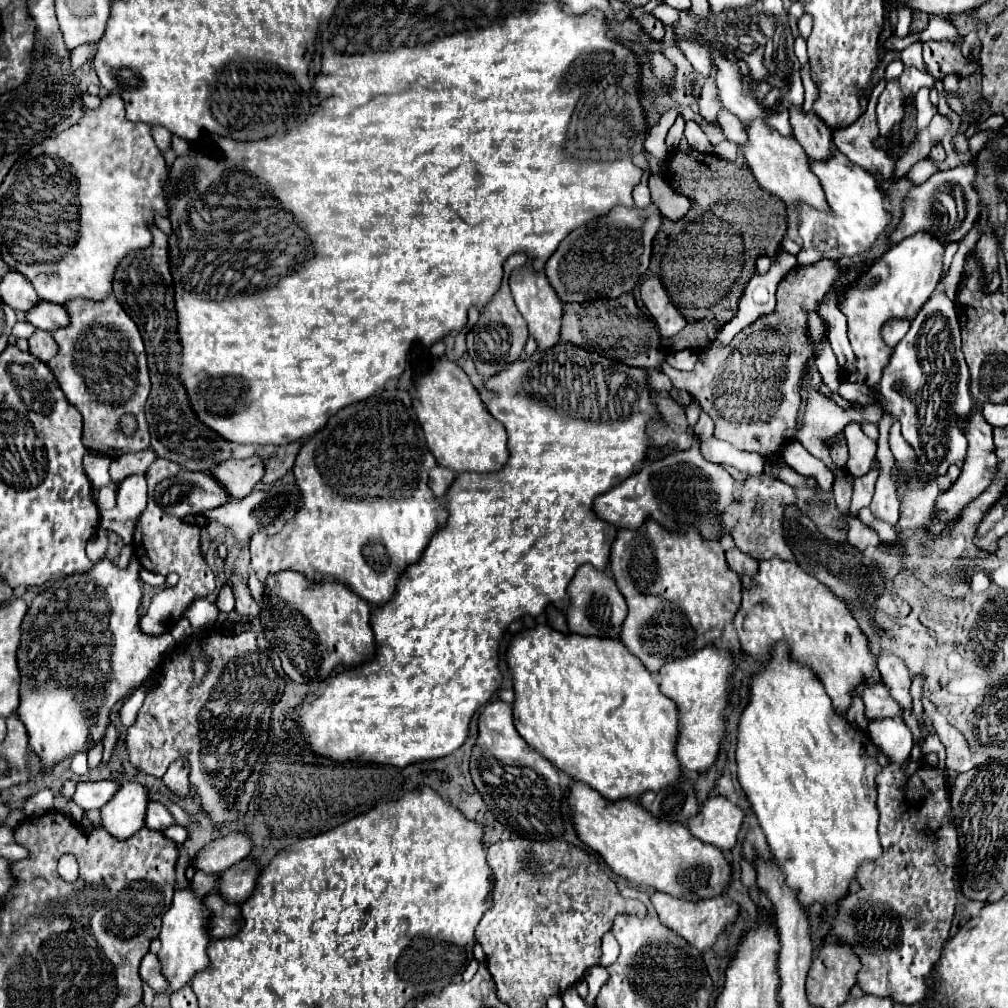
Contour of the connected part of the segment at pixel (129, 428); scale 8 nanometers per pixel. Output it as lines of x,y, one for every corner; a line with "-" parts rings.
122,414
122,418
120,418
120,422
118,422
118,430
122,432
122,434
134,434
134,430
136,430
136,418
134,418
134,414

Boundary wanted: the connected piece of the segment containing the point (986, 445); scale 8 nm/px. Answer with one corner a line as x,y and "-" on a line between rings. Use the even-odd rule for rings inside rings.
976,412
976,414
970,416
970,420
968,420
968,424
966,424
966,438
970,438
968,456
966,456
966,462
964,462
964,466
962,466
960,478
958,478
958,480
948,488
948,492
944,492
944,494
940,496
940,500
938,500
938,508
940,508
944,514
940,514
940,522
934,522
934,524
930,526
930,532
934,532
934,534
940,534
940,532
944,530
946,522
952,520
954,516
958,516
958,514
962,512
962,508
964,508
968,502
972,502
980,492
984,492
984,490
992,484
994,476
998,474
1000,460
998,460
998,456
996,456
992,426
982,418
980,412

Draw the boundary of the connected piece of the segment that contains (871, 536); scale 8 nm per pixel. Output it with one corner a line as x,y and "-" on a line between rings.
848,516
846,520
848,520
848,542
852,546
856,546
858,550
864,550
868,546
878,546
880,538
878,538
878,532
874,528
866,526
856,516

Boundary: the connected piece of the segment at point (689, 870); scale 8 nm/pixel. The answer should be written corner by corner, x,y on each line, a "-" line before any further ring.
582,782
572,784
568,800
570,800
574,826
580,840
588,844
592,850
596,850
618,876
624,876
626,880
638,886
646,886
646,888
652,888
652,890
658,890
658,892
664,892
688,902
698,902
702,898
716,898
728,890
730,880
732,880
730,864
726,862
726,858
716,846
700,842
696,836
690,834
690,830
684,824
658,820
650,812
646,812
638,800
632,800
632,798
616,800
616,802
606,800
604,796
600,796
596,790
592,790
590,786

